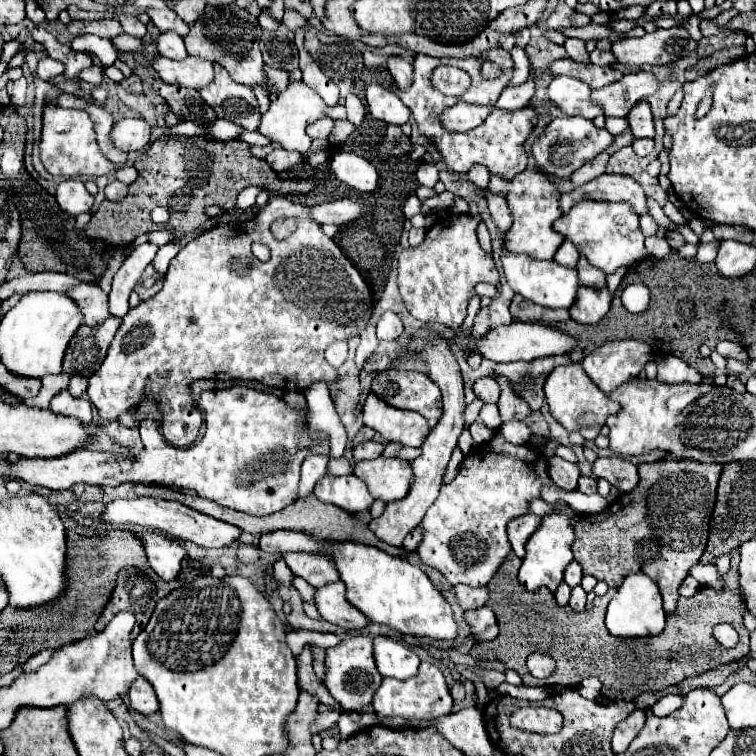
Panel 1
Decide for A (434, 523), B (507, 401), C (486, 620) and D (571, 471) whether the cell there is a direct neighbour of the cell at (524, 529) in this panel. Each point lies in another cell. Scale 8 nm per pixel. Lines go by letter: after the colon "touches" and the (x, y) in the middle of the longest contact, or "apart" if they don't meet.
A: touches (506, 529)
B: apart
C: apart
D: apart

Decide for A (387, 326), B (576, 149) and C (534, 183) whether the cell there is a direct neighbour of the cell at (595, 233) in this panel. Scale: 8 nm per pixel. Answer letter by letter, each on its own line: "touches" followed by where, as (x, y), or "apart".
A: apart
B: apart
C: touches (555, 229)

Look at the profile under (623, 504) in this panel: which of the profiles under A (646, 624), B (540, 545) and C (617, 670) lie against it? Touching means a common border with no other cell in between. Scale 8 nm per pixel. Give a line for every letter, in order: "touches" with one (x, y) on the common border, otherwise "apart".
A: touches (653, 582)
B: touches (574, 536)
C: touches (675, 607)

